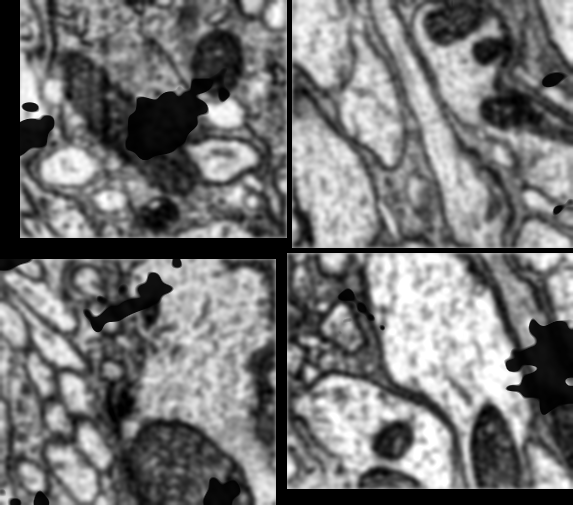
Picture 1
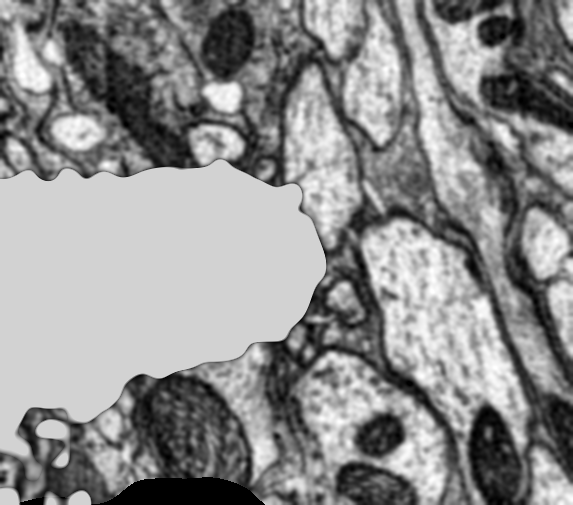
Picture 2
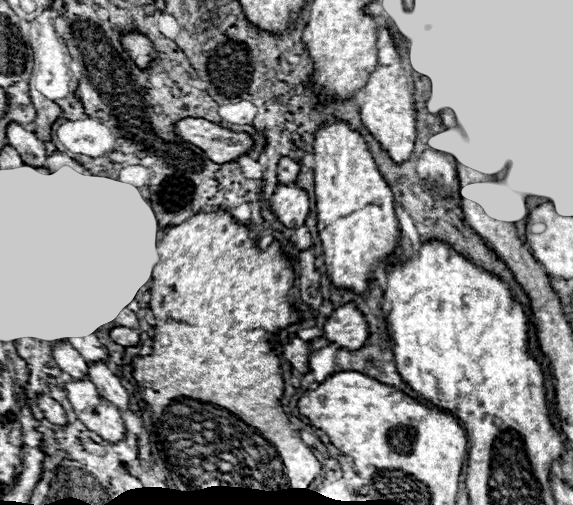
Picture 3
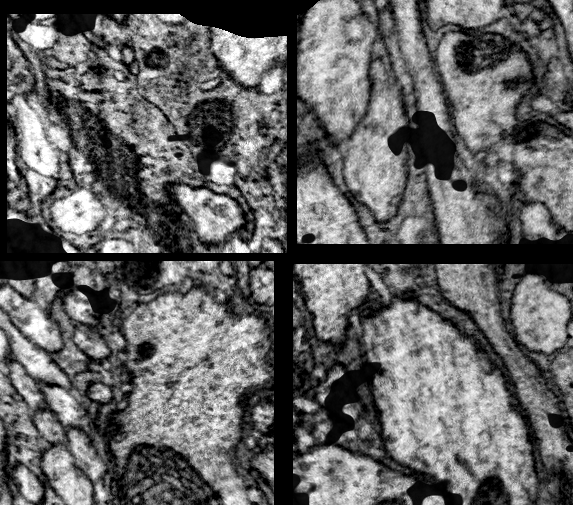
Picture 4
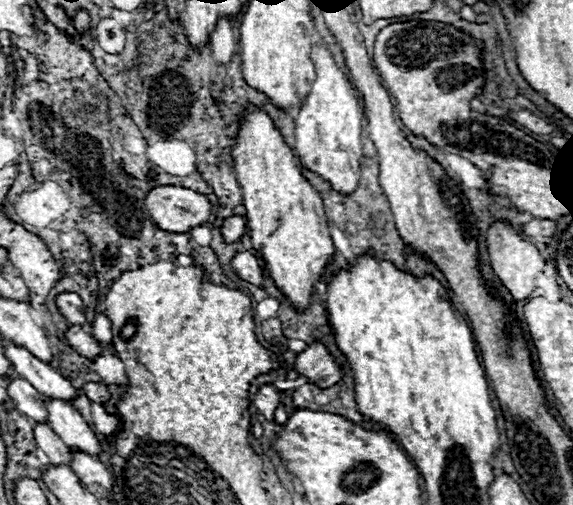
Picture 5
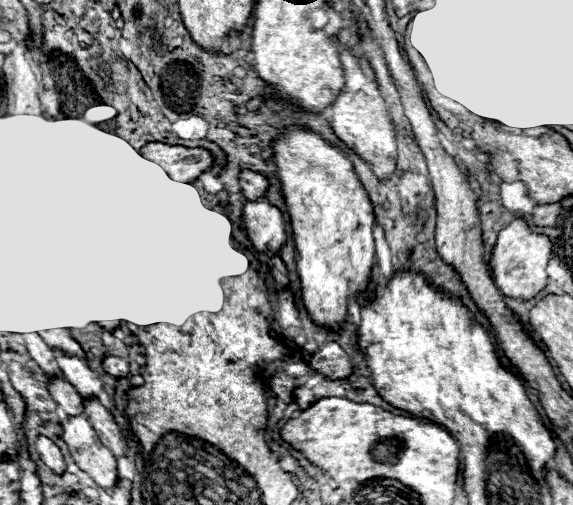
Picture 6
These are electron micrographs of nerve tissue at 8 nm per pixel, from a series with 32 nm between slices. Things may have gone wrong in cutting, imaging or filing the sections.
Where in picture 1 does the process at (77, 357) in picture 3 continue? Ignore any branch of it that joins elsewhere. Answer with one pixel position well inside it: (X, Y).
(55, 416)

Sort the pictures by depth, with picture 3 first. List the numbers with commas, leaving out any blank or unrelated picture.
3, 6, 4, 1, 2, 5

